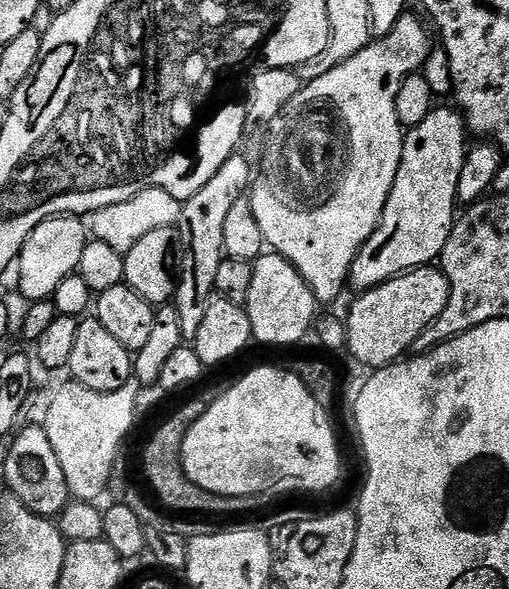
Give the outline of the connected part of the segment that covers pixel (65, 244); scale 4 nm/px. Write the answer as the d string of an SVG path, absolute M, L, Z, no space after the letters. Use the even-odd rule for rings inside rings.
M77 215L54 216L51 220L40 222L40 226L36 226L36 230L32 230L32 234L24 242L22 253L16 261L17 291L22 292L30 301L51 299L56 286L60 286L64 278L77 273L80 254L84 254L86 243L86 225Z

